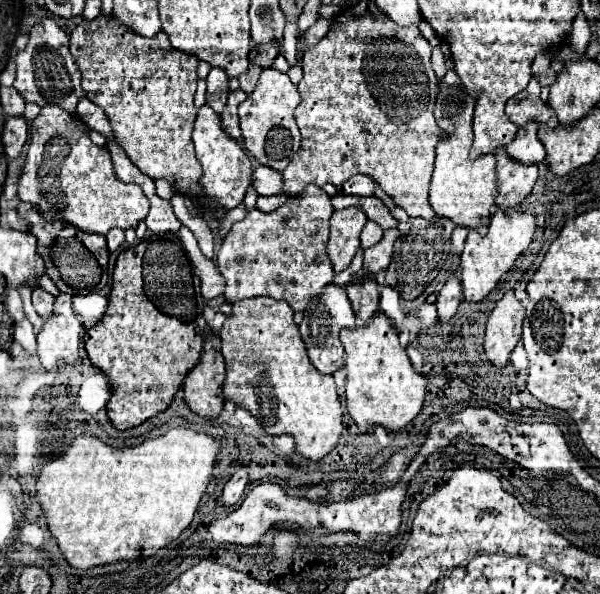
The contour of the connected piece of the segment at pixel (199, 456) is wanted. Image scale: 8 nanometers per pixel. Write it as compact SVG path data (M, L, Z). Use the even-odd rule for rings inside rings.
M175 426L175 428L169 428L165 434L161 436L155 436L155 438L145 438L139 446L127 446L127 448L115 448L115 446L109 446L105 444L99 436L95 434L81 434L77 436L71 446L67 448L67 452L49 462L41 474L39 474L39 480L37 480L37 496L39 496L39 502L45 510L45 516L47 516L47 524L49 524L49 530L53 534L53 538L57 540L59 544L59 550L63 552L63 556L67 558L67 562L75 568L93 568L93 566L99 566L99 564L109 564L109 562L117 562L117 560L135 560L135 558L147 558L147 556L153 556L159 548L167 546L171 540L175 540L193 520L193 514L199 506L199 500L203 496L203 492L207 490L207 484L209 484L209 478L211 478L211 470L213 470L213 464L215 464L215 458L221 450L221 444L217 438L213 436L207 436L207 434L201 434L201 432L195 432L195 430L189 430L189 428L183 428L183 426Z

